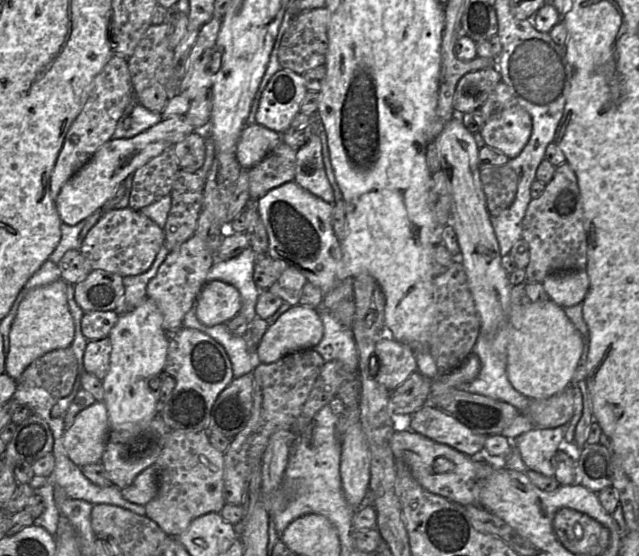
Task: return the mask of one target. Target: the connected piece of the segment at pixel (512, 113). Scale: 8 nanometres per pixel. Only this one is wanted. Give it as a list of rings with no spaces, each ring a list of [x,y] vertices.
[[[499,82],[480,108],[483,116],[483,126],[479,133],[486,145],[504,153],[509,159],[516,158],[529,141],[532,132],[532,118],[518,103],[509,87]]]

